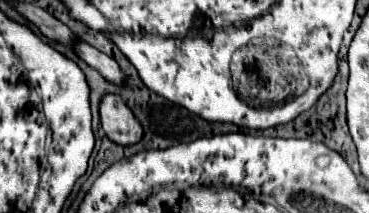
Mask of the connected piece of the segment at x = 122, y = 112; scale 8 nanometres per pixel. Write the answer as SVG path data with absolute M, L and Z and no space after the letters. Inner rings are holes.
M104 94L100 100L100 118L106 136L122 146L136 144L142 138L142 126L118 94Z

